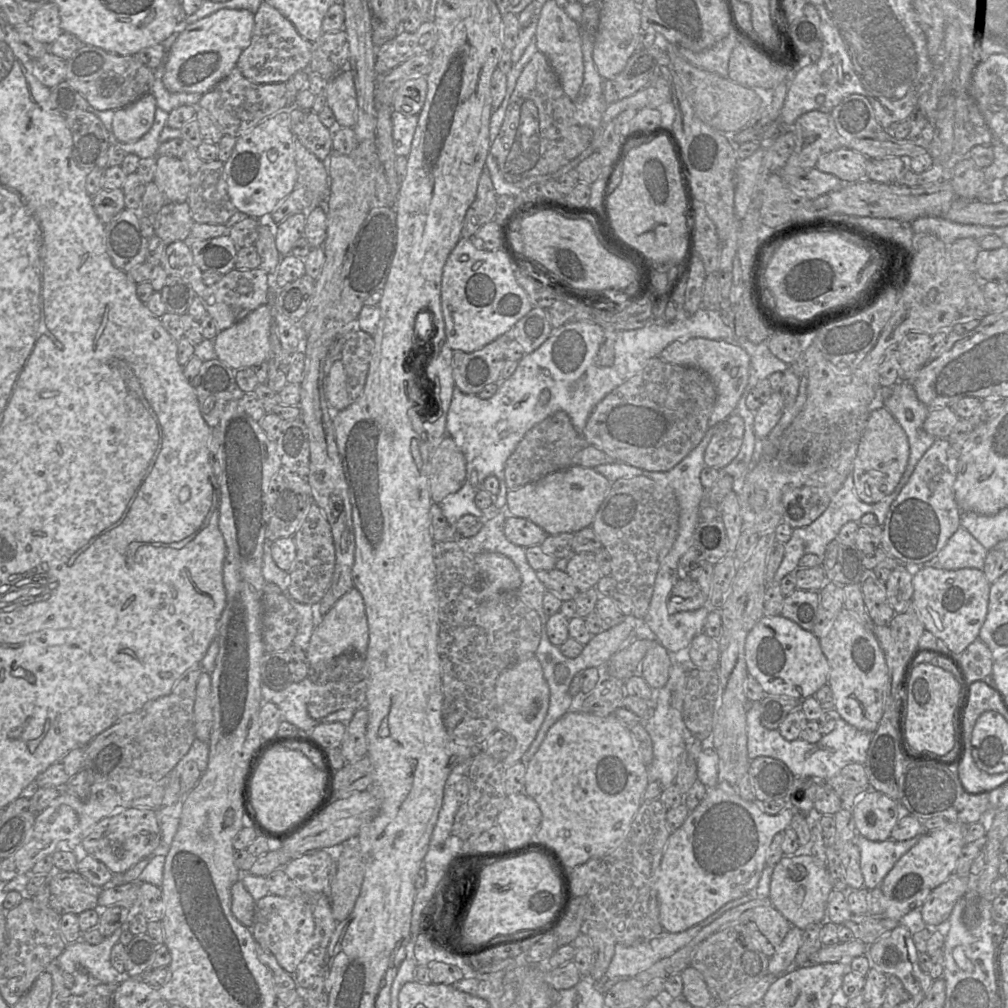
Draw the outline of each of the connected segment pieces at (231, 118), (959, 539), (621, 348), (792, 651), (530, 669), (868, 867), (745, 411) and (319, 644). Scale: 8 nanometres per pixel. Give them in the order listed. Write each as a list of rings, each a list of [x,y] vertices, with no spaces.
[[[234,68],[211,90],[201,95],[196,107],[205,110],[224,135],[240,137],[268,117],[283,111],[287,106],[285,83],[257,84],[248,80]]]
[[[960,527],[948,540],[934,561],[927,565],[935,565],[945,570],[978,569],[984,567],[988,550],[984,548],[966,529]]]
[[[701,307],[694,314],[686,317],[678,317],[673,321],[655,321],[644,327],[634,330],[618,331],[614,342],[614,362],[611,366],[597,365],[597,355],[601,344],[604,341],[605,330],[590,322],[568,322],[561,327],[553,328],[549,338],[534,352],[525,354],[518,361],[514,374],[505,381],[502,381],[496,394],[490,399],[480,399],[477,395],[462,393],[456,386],[446,416],[447,435],[450,436],[466,459],[466,482],[455,493],[446,496],[438,505],[446,520],[454,526],[464,515],[473,515],[483,522],[488,516],[475,504],[475,496],[484,479],[488,476],[495,476],[499,481],[499,493],[493,495],[492,505],[498,509],[507,507],[507,493],[509,491],[505,482],[505,464],[516,447],[535,425],[547,417],[559,411],[566,412],[575,427],[582,434],[587,419],[595,406],[602,401],[606,395],[622,385],[624,382],[639,373],[652,358],[658,357],[661,351],[670,343],[677,340],[689,338],[707,338],[713,340],[734,341],[733,326],[727,323],[719,311]]]
[[[763,616],[747,635],[747,671],[762,686],[765,694],[804,700],[827,684],[829,664],[819,638],[783,616]]]
[[[534,655],[500,673],[493,688],[493,718],[496,730],[516,739],[515,749],[503,760],[505,768],[521,761],[534,741],[549,707],[550,692],[540,661]]]
[[[856,835],[853,843],[860,851],[860,868],[864,878],[864,887],[870,890],[878,888],[895,863],[907,853],[920,836],[905,841],[888,839],[874,842]]]
[[[744,394],[733,413],[744,421],[743,442],[737,456],[723,469],[718,470],[733,477],[733,492],[739,494],[747,471],[760,459],[760,441],[754,434],[754,412],[747,408]]]
[[[355,587],[346,592],[334,606],[322,616],[316,625],[305,651],[310,667],[348,651],[364,654],[369,643],[369,628],[365,604],[361,593]]]

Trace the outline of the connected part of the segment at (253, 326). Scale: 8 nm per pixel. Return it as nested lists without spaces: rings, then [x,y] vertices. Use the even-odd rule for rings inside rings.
[[[262,305],[240,322],[219,332],[213,340],[217,359],[234,370],[262,363],[270,352],[271,324],[270,307]]]

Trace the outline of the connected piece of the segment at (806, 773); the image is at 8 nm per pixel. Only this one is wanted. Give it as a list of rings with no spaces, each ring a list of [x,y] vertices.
[[[750,703],[746,712],[747,752],[750,760],[765,756],[784,762],[795,777],[806,777],[813,780],[828,780],[835,777],[849,764],[864,764],[872,733],[860,731],[842,719],[835,728],[823,735],[817,743],[803,740],[788,741],[778,730],[769,730],[761,725],[760,704]]]

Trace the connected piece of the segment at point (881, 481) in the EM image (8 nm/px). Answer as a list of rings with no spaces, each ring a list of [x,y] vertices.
[[[885,407],[874,408],[859,442],[851,475],[855,491],[865,503],[877,503],[899,484],[909,459],[909,443],[901,425]]]

